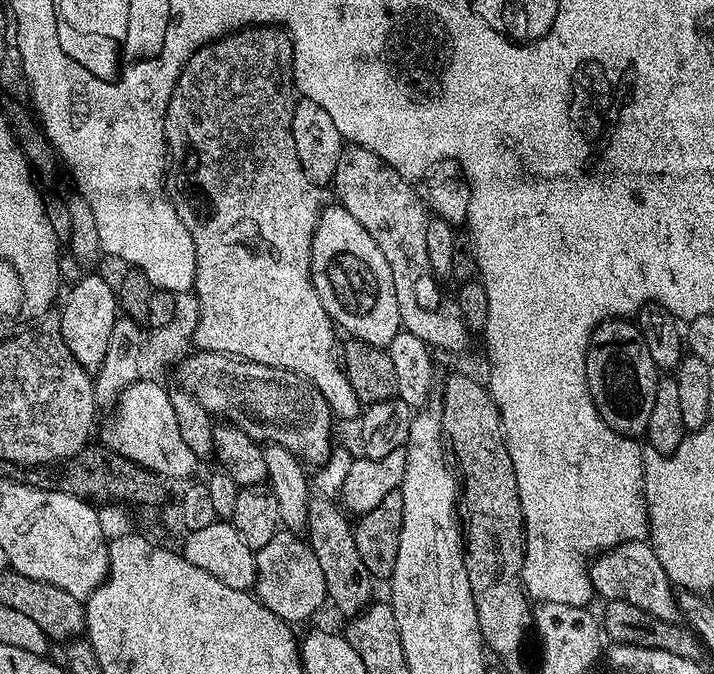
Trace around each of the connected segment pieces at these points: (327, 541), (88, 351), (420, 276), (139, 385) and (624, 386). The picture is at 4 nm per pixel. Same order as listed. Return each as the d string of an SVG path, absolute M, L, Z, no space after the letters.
M323 494L309 495L306 539L312 548L312 553L318 558L319 565L322 566L327 599L331 606L333 604L340 612L359 614L373 603L374 577L370 574L370 570L366 570L366 565L358 554L353 521L347 520L349 517L342 511L341 505L339 503L336 505L334 501L336 500Z
M84 276L68 292L64 300L64 309L60 312L59 339L70 350L73 358L83 367L89 370L99 369L101 362L106 358L106 346L110 346L110 334L114 330L114 324L118 317L118 292L112 288L100 276Z
M355 146L345 147L342 158L338 158L338 170L332 179L339 207L350 210L358 222L374 242L378 242L378 250L390 262L390 274L394 274L394 298L398 298L398 314L403 331L414 334L432 350L441 348L444 352L460 352L468 344L470 329L464 324L460 312L451 303L443 304L440 301L440 284L435 272L430 266L430 258L426 254L426 226L430 219L429 209L422 199L421 193L415 192L413 185L403 180L397 172L378 154L374 154L368 148L357 148Z
M136 380L118 397L120 413L117 414L116 421L105 430L102 443L105 448L133 460L165 481L188 482L195 477L192 475L196 472L198 457L194 450L190 450L190 446L186 446L182 433L178 431L178 418L174 406L170 406L168 393L169 389L163 383Z
M609 318L602 321L592 332L586 350L586 382L590 398L596 407L597 417L604 421L605 428L613 428L619 436L643 437L648 430L650 410L654 407L657 379L658 369L654 358L650 358L650 350L646 350L646 342L642 342L640 329L631 319Z

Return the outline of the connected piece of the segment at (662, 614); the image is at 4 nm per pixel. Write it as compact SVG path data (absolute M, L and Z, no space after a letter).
M635 540L619 544L608 552L599 553L591 564L587 569L587 575L597 597L604 596L605 601L625 600L630 602L630 606L638 606L638 610L646 610L646 614L654 614L654 618L671 621L677 619L677 593L666 570L662 570L662 562L658 562L651 543Z

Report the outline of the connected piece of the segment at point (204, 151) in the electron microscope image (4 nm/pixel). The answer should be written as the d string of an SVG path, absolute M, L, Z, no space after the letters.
M262 24L251 28L242 28L239 32L232 32L228 36L224 36L221 40L213 40L210 44L201 44L196 51L189 55L186 66L182 70L182 74L178 78L178 82L174 86L174 94L170 98L170 106L166 110L166 118L164 119L164 139L166 141L166 152L170 157L170 167L166 172L166 191L169 200L172 201L174 210L178 210L178 218L182 218L182 222L186 226L186 230L190 230L190 238L194 242L194 250L196 251L196 278L194 285L194 297L196 296L195 307L198 309L197 328L194 331L194 342L196 338L197 349L206 352L221 352L227 356L237 356L239 360L249 360L255 364L262 366L274 366L282 370L290 370L294 374L298 374L304 380L311 380L315 383L317 390L322 394L322 398L326 398L326 402L330 406L333 417L337 421L352 420L355 421L362 411L362 403L358 398L358 394L354 392L353 386L350 386L350 380L344 372L341 363L341 357L338 355L338 342L336 346L337 329L334 327L328 311L322 306L322 298L318 298L318 290L314 290L314 282L312 281L312 271L310 270L310 254L312 253L312 239L314 238L314 230L318 226L318 218L320 213L326 207L326 201L321 189L314 182L310 182L310 178L306 178L306 170L302 170L302 162L298 162L298 150L294 150L294 134L292 133L292 111L296 109L296 101L298 93L294 87L292 78L292 39L288 37L288 33L279 26L271 24Z

